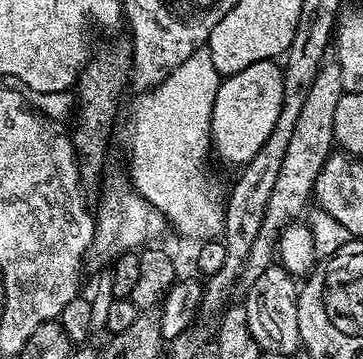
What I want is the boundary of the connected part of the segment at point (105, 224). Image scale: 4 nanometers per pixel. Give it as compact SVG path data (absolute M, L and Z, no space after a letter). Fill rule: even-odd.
M106 171L103 177L103 189L109 196L121 196L121 208L105 208L99 212L96 219L97 233L93 235L91 246L87 250L83 261L83 268L86 273L100 273L108 269L110 265L124 252L144 249L152 245L167 232L165 216L151 206L142 196L137 195L137 189L133 187L130 177L121 172Z

